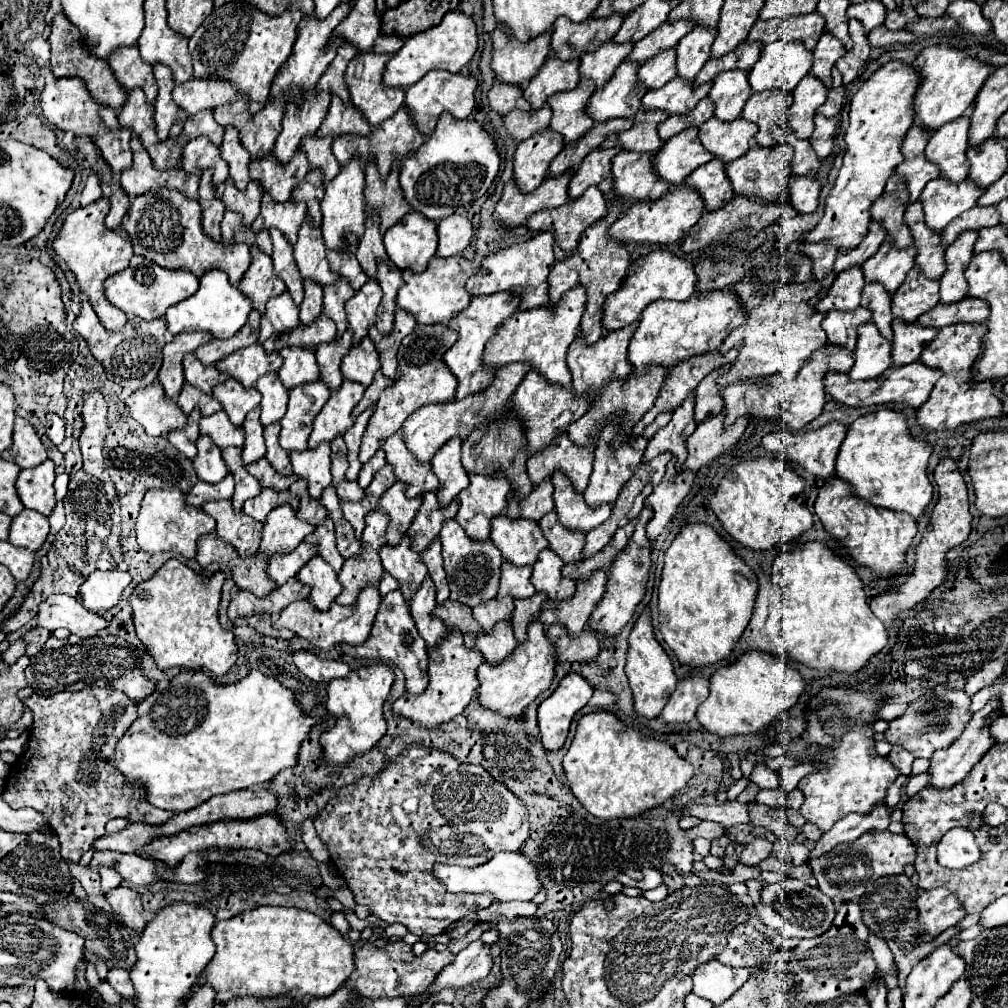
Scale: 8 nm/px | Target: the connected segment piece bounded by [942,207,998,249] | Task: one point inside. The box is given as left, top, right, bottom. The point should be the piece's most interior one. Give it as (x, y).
(975, 219)

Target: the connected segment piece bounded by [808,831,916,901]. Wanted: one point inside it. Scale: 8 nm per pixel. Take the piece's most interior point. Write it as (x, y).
(840, 873)

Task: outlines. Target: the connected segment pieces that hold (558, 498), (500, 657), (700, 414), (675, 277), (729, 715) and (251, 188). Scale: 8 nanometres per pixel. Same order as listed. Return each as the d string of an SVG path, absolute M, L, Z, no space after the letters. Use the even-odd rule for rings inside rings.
M560 473L552 477L552 483L554 483L554 505L556 505L554 511L558 515L558 521L566 529L586 535L588 531L596 529L610 517L612 509L608 509L608 505L600 509L588 509L588 505L584 505L584 499L572 493L572 485L568 485L568 481L560 477Z
M500 623L496 625L494 633L490 635L482 635L482 637L472 637L472 635L464 635L464 645L468 649L478 649L484 657L486 663L502 663L518 645L518 641L514 639L514 631L510 623Z
M710 373L700 381L696 387L696 407L694 407L694 421L702 423L704 417L714 417L722 411L722 393L716 385L716 373Z
M652 251L646 257L640 259L642 263L638 263L626 277L626 281L622 283L622 287L612 293L606 303L604 303L604 313L602 313L602 327L604 331L616 331L622 329L626 325L632 325L634 321L638 321L638 317L642 315L642 311L654 303L654 301L666 301L666 299L674 299L674 301L686 301L694 295L694 287L696 287L696 273L694 273L694 265L686 259L680 259L676 255L672 255L670 251Z
M752 651L742 655L736 663L718 669L710 677L710 695L698 707L700 725L716 737L748 735L768 727L782 711L796 705L804 691L800 675L782 659Z
M228 179L222 183L222 189L216 189L216 197L224 203L226 209L242 215L244 225L250 225L256 219L256 213L260 213L262 187L256 181L250 181L246 191L238 191Z

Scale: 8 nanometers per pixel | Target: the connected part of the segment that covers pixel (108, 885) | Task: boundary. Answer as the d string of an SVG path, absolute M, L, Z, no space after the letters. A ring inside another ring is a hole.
M108 867L100 869L100 877L102 877L102 893L104 895L108 893L108 889L112 889L112 887L122 883L122 877L114 869L108 869Z

